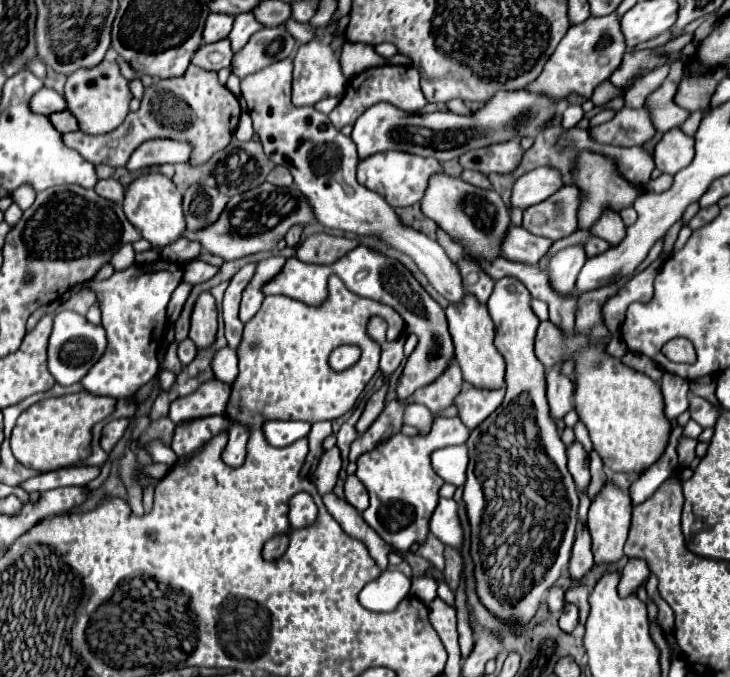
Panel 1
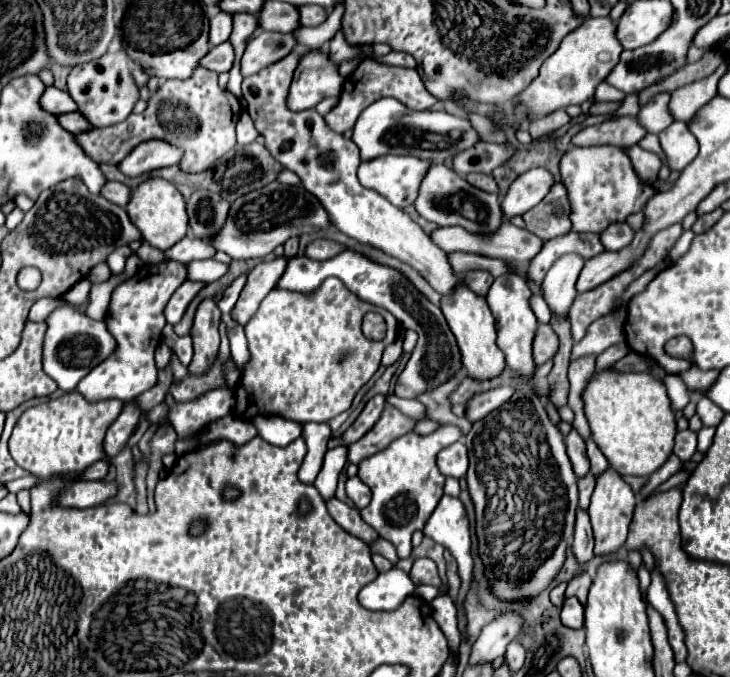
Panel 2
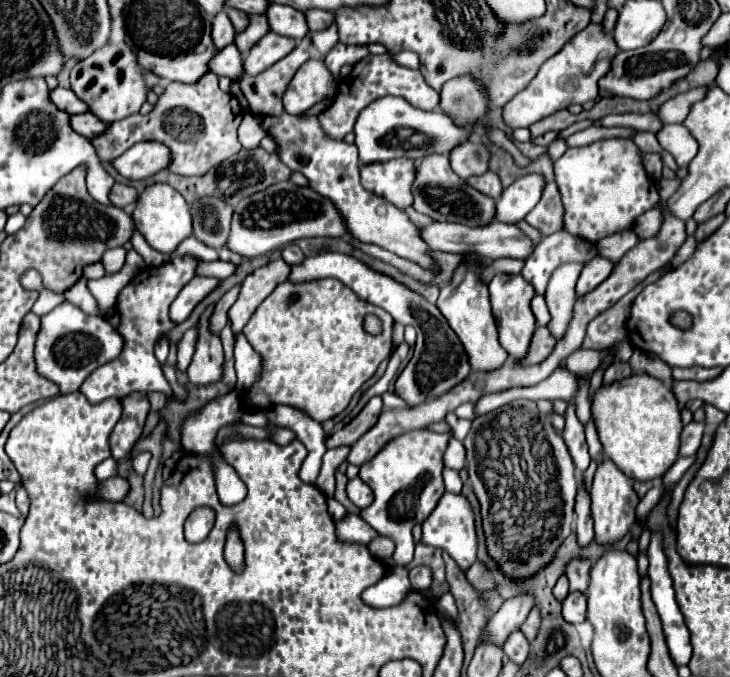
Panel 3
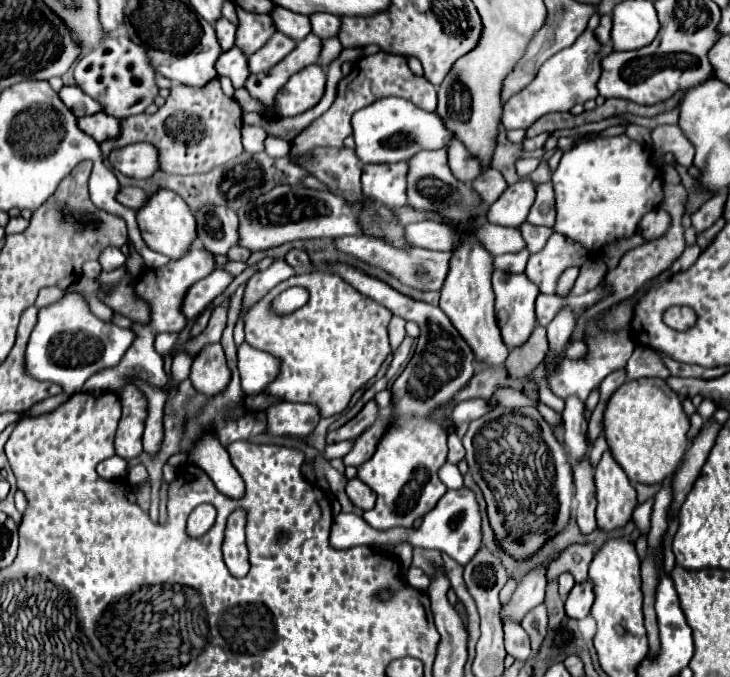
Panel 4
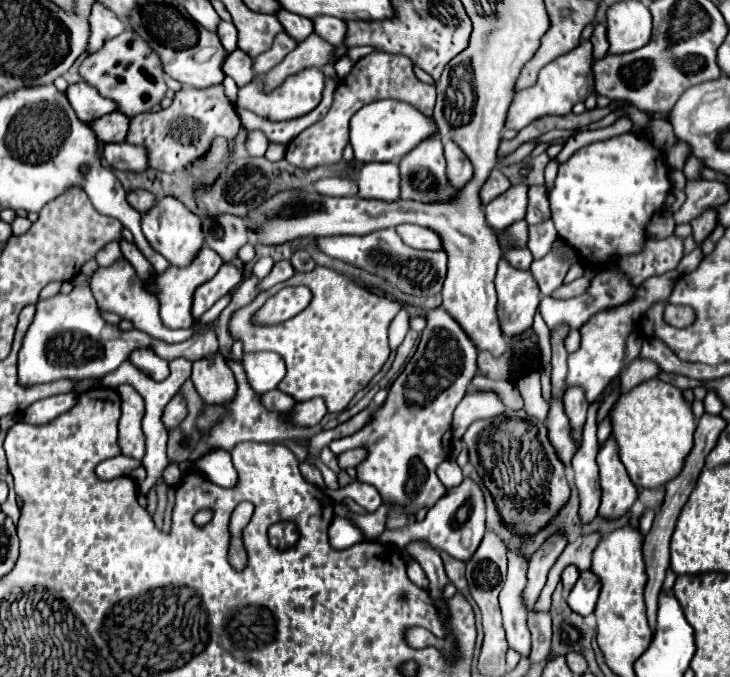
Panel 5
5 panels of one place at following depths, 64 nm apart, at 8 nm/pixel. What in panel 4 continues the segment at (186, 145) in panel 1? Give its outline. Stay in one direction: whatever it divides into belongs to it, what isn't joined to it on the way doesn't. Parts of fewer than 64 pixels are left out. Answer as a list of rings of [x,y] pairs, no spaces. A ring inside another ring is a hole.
[[[130,144],[124,146],[122,150],[116,150],[108,156],[108,162],[112,164],[112,168],[116,168],[118,172],[122,172],[128,178],[150,178],[160,162],[158,162],[158,154],[156,154],[156,146],[152,144]]]

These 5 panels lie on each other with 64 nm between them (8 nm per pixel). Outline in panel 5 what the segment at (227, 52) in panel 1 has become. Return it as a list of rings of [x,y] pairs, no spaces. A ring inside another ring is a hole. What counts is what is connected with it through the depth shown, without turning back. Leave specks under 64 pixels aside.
[[[234,50],[232,54],[226,54],[224,58],[224,66],[222,66],[224,74],[230,76],[236,86],[246,86],[248,82],[252,82],[254,78],[254,70],[252,70],[252,58],[248,54],[244,54],[242,50]]]

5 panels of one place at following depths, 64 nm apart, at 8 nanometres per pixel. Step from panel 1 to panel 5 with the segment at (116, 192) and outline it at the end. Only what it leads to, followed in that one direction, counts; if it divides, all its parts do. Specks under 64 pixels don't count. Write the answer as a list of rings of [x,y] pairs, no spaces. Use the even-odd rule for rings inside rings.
[[[130,190],[126,194],[126,200],[128,200],[130,206],[134,206],[134,210],[138,210],[140,214],[146,214],[148,208],[152,208],[156,196],[150,194],[150,192],[146,192],[146,190]]]

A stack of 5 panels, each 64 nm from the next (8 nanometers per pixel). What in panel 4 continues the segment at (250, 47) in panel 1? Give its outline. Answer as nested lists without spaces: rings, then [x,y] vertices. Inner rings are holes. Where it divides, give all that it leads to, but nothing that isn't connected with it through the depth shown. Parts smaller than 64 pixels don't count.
[[[280,32],[272,34],[272,38],[266,42],[264,48],[256,50],[250,58],[248,58],[248,68],[252,74],[270,70],[272,66],[276,66],[284,56],[288,56],[294,50],[296,42]]]

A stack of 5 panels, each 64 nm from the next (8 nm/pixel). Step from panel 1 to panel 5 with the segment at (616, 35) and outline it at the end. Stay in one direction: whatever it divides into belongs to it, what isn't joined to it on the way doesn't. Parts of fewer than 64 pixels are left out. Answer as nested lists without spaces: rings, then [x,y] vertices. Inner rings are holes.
[[[580,40],[582,44],[570,50],[568,54],[562,54],[554,58],[548,66],[544,66],[538,74],[536,86],[524,88],[516,92],[516,98],[512,100],[512,106],[508,108],[508,118],[506,118],[506,128],[522,130],[536,118],[548,116],[548,114],[568,114],[572,112],[572,106],[576,102],[584,102],[590,94],[594,94],[594,74],[592,74],[592,42],[590,40]]]

